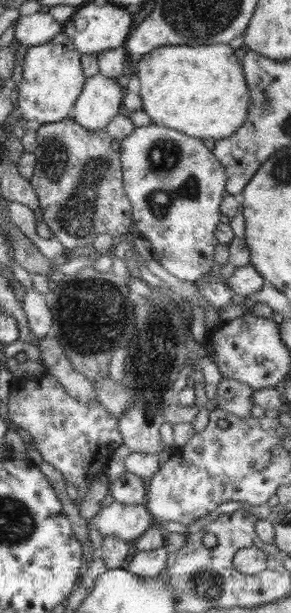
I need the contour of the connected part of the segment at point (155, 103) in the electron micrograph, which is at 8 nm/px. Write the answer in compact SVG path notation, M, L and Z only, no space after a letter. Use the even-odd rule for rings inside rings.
M228 44L170 45L139 59L142 109L153 124L196 139L229 138L246 122L250 110L242 65Z

